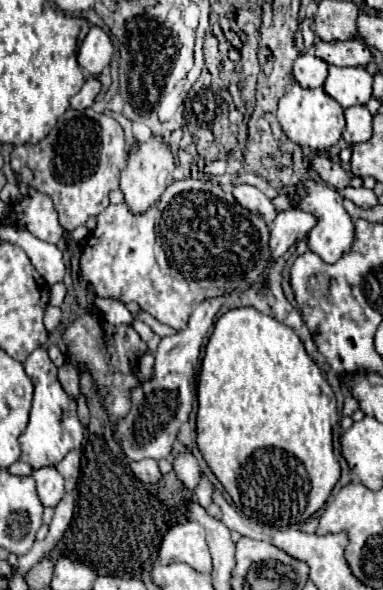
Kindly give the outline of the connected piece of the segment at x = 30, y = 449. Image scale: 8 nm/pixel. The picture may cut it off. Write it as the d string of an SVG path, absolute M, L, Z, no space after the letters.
M36 348L34 352L30 352L30 356L24 360L24 368L34 382L34 402L30 410L30 422L20 434L20 460L28 462L34 470L42 466L56 466L70 450L80 448L84 440L84 426L76 416L76 400L62 390L56 378L56 366L44 348Z

